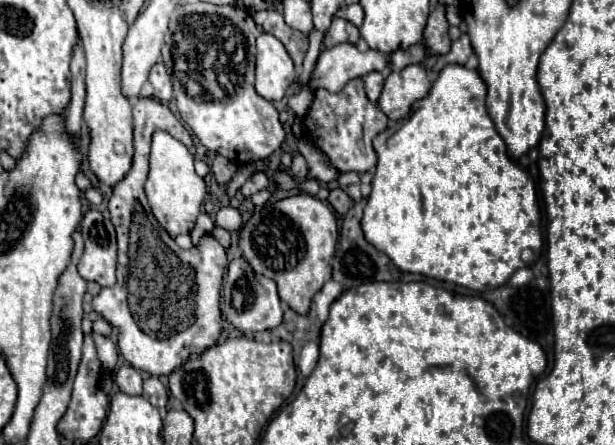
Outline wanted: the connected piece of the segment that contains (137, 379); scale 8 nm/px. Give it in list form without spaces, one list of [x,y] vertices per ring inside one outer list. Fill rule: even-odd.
[[[120,366],[116,370],[116,384],[120,386],[122,392],[138,396],[142,392],[142,374],[138,370],[134,370],[132,366]]]

